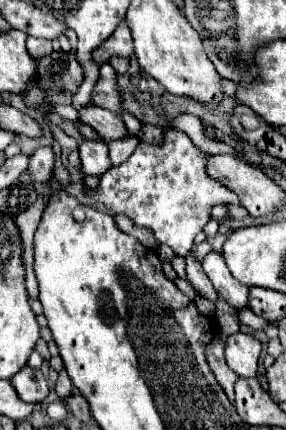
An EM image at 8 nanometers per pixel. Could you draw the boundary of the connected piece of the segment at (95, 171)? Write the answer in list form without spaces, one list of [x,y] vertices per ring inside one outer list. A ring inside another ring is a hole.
[[[84,139],[84,141],[80,141],[78,151],[80,151],[84,175],[102,177],[104,171],[108,171],[112,167],[110,157],[108,157],[108,145],[104,141],[86,141]]]

